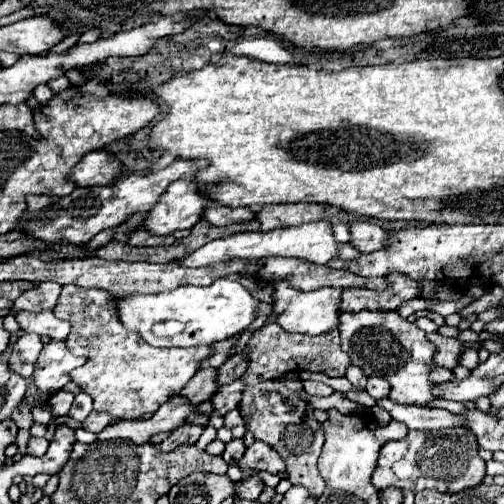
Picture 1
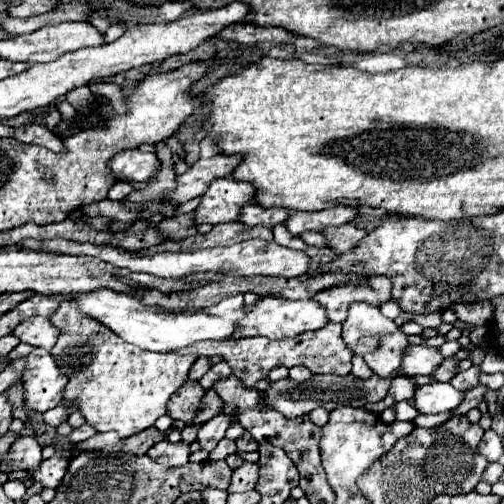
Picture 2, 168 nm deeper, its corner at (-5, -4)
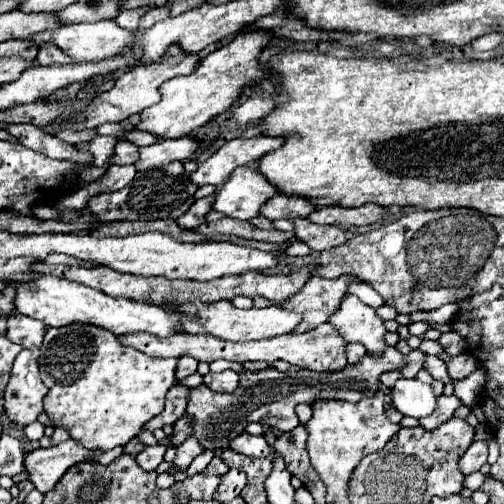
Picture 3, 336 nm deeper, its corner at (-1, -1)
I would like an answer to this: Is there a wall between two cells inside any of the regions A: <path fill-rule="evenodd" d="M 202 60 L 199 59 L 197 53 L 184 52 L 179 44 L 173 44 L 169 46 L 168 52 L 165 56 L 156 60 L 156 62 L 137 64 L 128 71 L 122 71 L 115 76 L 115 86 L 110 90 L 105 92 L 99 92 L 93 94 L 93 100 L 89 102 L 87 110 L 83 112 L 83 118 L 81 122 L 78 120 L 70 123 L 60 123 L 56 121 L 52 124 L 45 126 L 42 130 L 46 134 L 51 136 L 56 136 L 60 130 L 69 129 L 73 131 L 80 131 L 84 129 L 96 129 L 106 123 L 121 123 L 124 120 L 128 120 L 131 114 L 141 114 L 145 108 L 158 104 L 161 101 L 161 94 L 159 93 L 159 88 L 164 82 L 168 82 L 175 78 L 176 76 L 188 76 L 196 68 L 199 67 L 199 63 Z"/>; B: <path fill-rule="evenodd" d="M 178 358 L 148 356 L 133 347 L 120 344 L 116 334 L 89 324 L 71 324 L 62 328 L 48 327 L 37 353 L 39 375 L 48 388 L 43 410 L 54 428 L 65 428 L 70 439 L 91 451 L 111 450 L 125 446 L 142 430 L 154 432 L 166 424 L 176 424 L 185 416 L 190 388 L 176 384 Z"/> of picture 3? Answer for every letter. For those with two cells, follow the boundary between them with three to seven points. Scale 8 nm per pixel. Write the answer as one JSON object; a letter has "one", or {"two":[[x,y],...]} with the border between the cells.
{"A":"one","B":{"two":[[175,384],[164,395],[161,410],[142,429]]}}

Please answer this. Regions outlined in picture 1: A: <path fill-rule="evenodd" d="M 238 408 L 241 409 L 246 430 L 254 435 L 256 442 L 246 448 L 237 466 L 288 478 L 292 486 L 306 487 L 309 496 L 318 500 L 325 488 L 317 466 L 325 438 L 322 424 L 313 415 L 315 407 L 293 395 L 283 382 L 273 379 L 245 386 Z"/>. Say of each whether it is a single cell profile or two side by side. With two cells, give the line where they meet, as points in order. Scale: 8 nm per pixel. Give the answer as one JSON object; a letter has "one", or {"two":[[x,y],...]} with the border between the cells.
{"A":{"two":[[256,440],[266,442],[281,456],[288,477]]}}

